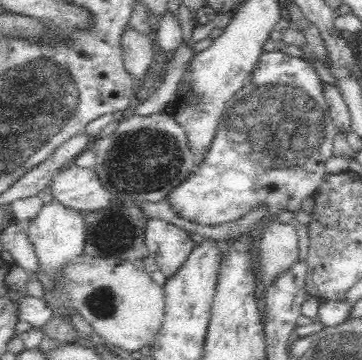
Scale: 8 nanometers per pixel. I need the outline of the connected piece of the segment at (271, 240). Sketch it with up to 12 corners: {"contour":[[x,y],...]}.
{"contour":[[269,221],[258,241],[267,290],[296,263],[294,224]]}

